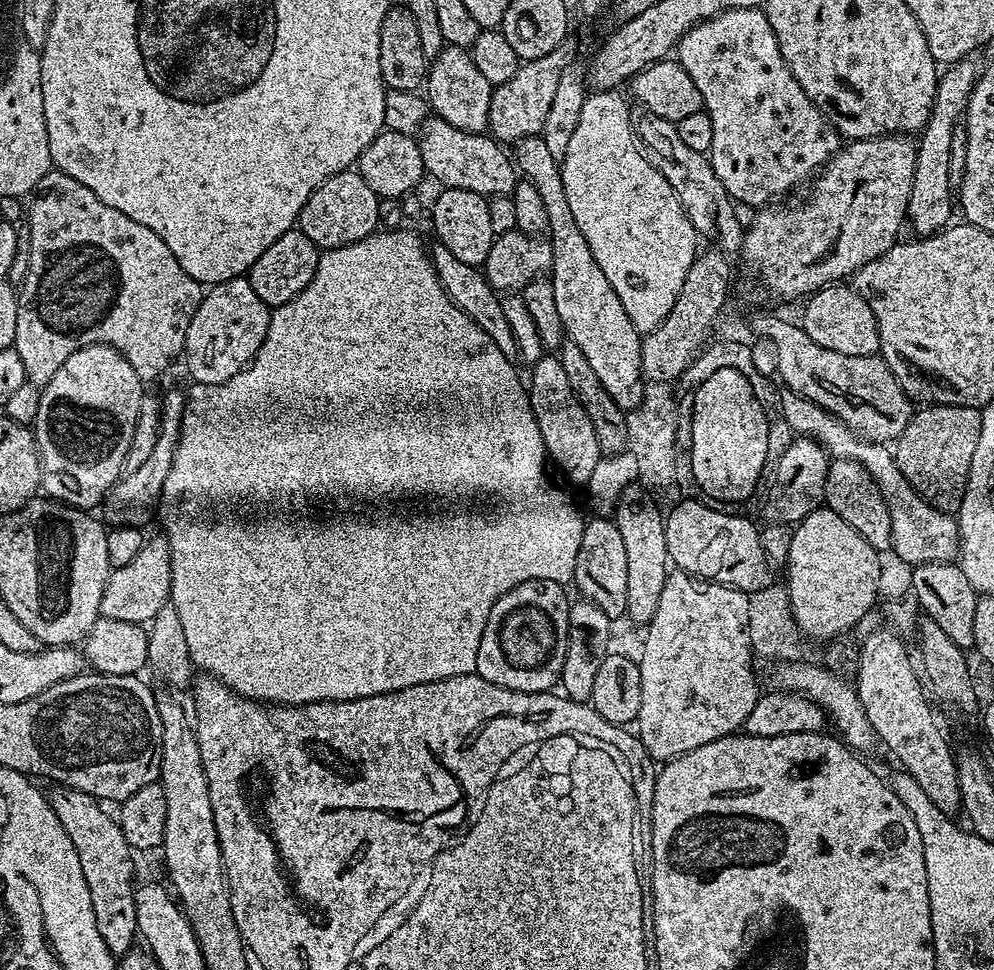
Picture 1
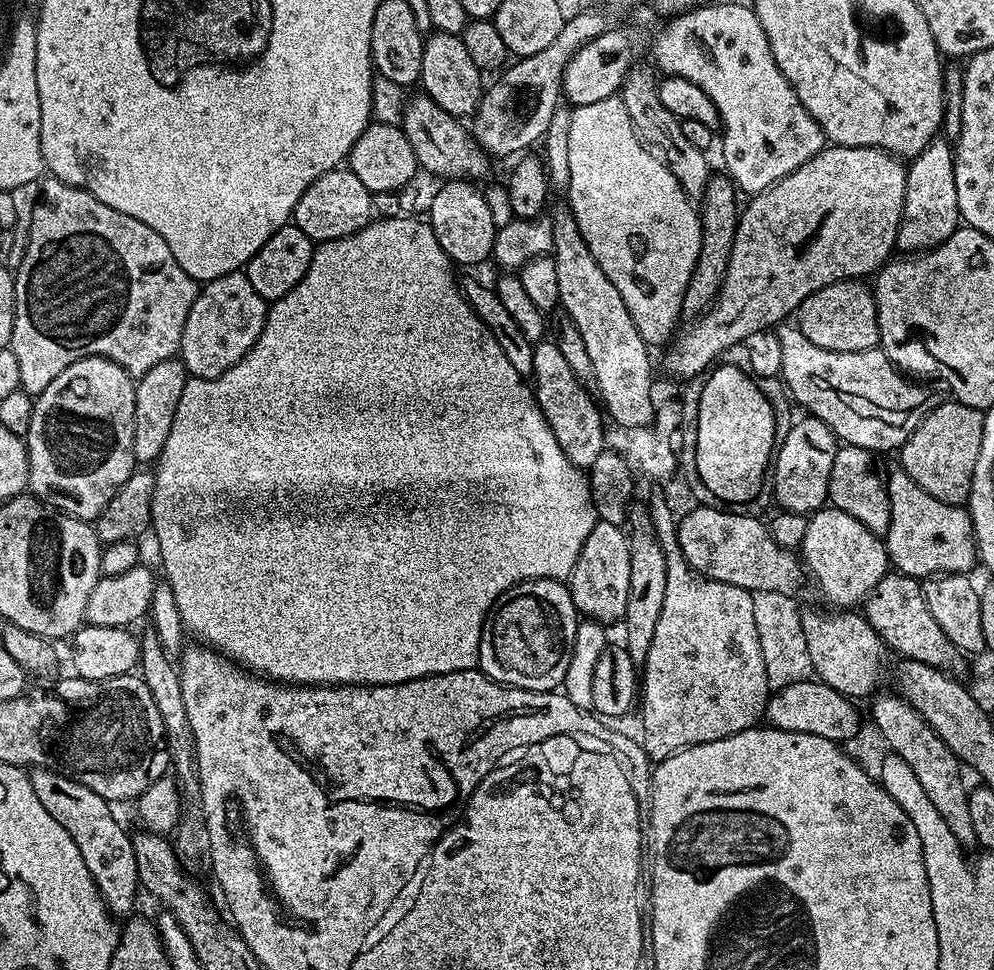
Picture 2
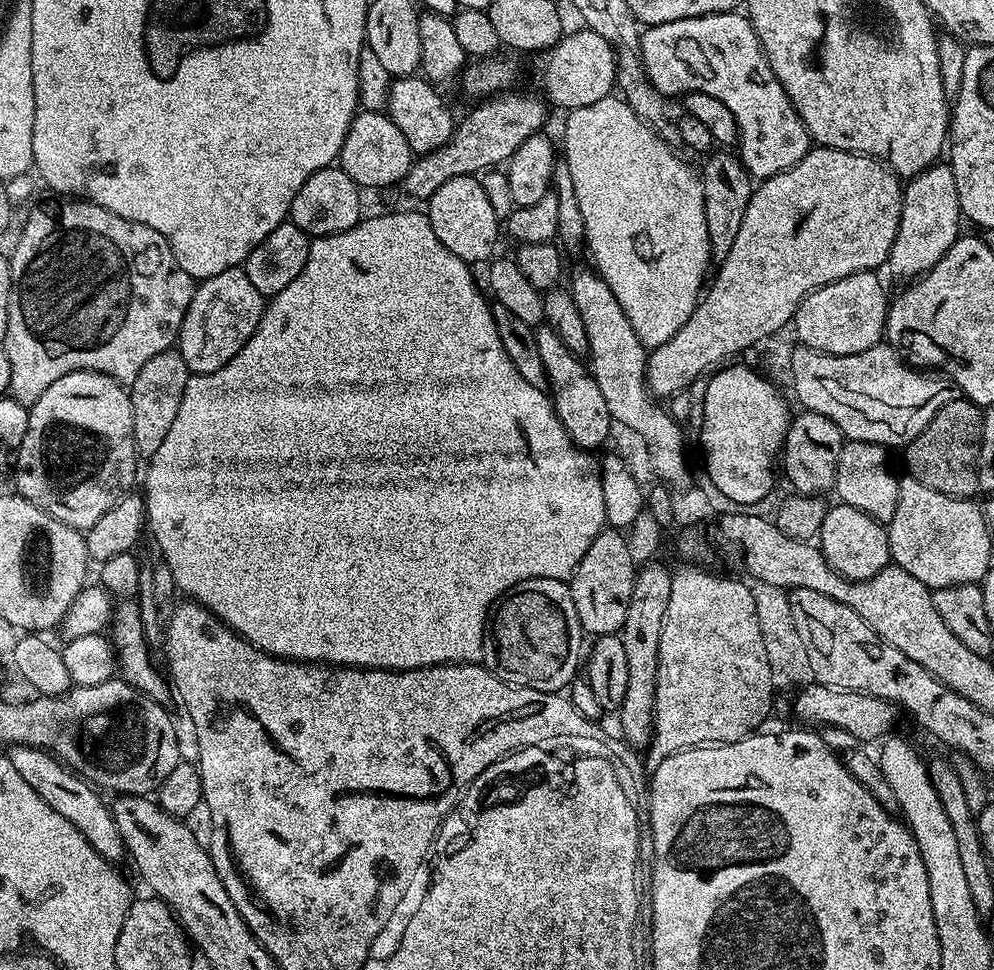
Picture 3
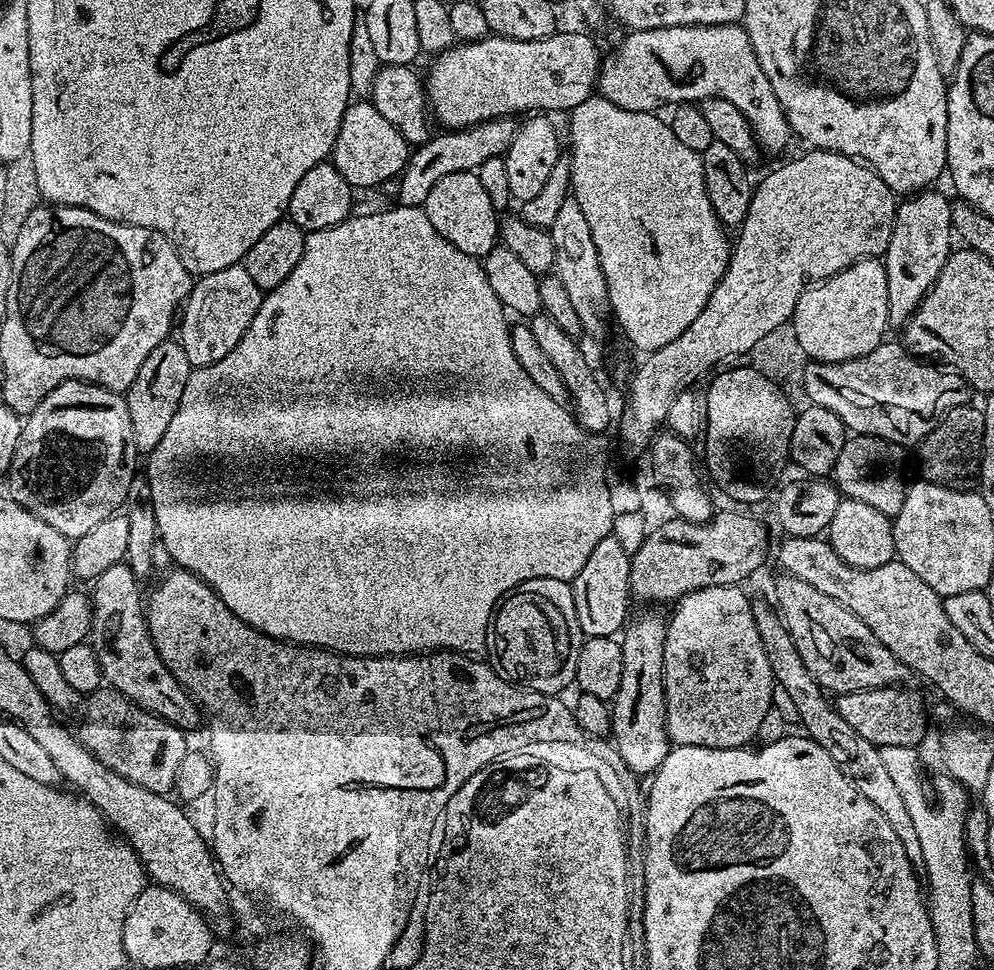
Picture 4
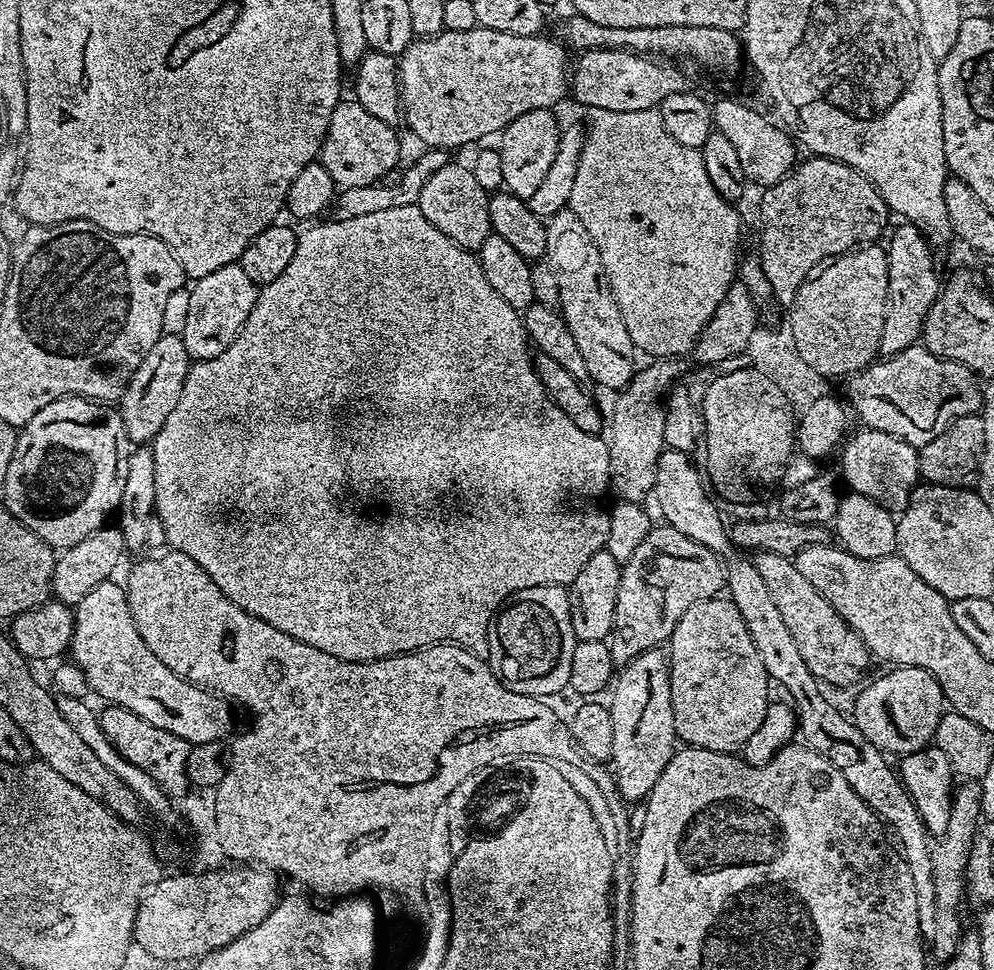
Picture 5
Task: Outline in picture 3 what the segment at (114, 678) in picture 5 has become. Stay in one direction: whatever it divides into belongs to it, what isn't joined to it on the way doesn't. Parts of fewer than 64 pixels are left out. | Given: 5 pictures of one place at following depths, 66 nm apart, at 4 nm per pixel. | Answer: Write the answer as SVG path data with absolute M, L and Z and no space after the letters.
M132 552L126 554L118 554L114 558L103 561L99 565L100 577L99 583L107 588L112 593L113 597L120 598L120 596L130 596L130 600L124 600L115 605L112 614L112 623L110 625L110 639L112 647L116 650L116 663L118 665L119 675L130 686L134 686L142 694L146 694L151 700L158 700L161 702L167 701L170 684L158 669L152 665L153 653L147 644L147 640L143 634L142 619L139 618L139 606L135 599L138 592L138 574L141 568L141 561L135 560L135 555Z

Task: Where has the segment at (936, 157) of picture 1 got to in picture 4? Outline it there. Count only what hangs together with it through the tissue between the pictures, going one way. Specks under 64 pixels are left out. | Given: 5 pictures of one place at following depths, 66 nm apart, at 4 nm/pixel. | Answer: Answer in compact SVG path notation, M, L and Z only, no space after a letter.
M925 190L901 199L896 205L896 221L890 234L890 246L884 251L882 263L886 270L886 306L888 307L888 327L892 330L903 329L908 319L918 310L922 298L934 286L938 274L942 274L942 266L946 266L949 256L954 251L954 233L952 230L951 199L947 200L937 190Z

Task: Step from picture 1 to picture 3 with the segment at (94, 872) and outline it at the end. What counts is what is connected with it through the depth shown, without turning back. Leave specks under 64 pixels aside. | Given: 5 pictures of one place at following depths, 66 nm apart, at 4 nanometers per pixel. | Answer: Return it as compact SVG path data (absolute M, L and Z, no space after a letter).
M13 744L6 752L8 761L22 774L22 779L28 783L30 790L42 798L52 810L58 810L62 818L66 818L83 834L86 842L94 846L94 850L103 860L117 862L125 859L126 849L122 842L122 834L118 834L118 826L112 817L111 807L106 803L99 791L83 776L72 771L51 752L40 748L28 748L24 744Z

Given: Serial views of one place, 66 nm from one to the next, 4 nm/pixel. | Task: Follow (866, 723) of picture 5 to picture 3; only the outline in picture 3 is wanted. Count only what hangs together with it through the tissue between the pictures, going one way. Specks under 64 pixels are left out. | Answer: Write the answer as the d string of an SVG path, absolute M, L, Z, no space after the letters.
M809 682L804 684L796 693L798 694L792 708L796 711L798 719L809 720L812 723L809 725L812 726L820 723L820 726L841 728L854 734L854 738L858 738L862 742L876 739L879 741L881 738L887 737L893 731L891 728L896 724L897 705L865 692L838 690L837 688L827 688L825 684Z

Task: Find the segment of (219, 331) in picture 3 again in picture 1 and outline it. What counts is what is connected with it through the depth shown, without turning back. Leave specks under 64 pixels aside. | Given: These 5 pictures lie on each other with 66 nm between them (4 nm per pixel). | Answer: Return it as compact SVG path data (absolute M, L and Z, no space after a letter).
M244 276L211 285L190 318L190 330L186 330L182 360L188 363L191 379L197 384L224 384L234 378L258 354L271 317L268 304L254 294L254 286Z

